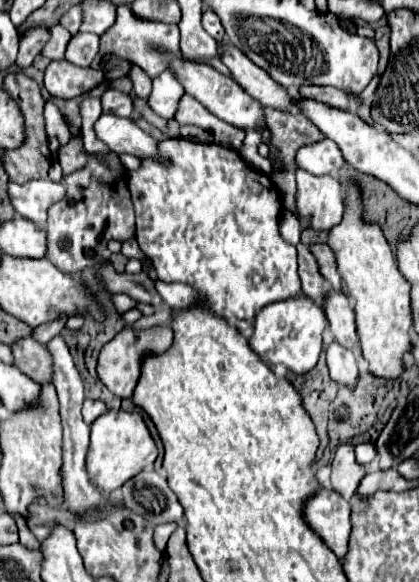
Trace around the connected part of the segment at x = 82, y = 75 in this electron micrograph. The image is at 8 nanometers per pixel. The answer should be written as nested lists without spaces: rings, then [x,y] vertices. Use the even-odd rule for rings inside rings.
[[[53,60],[45,70],[45,88],[51,96],[71,100],[105,80],[103,70],[79,68],[67,60]]]

